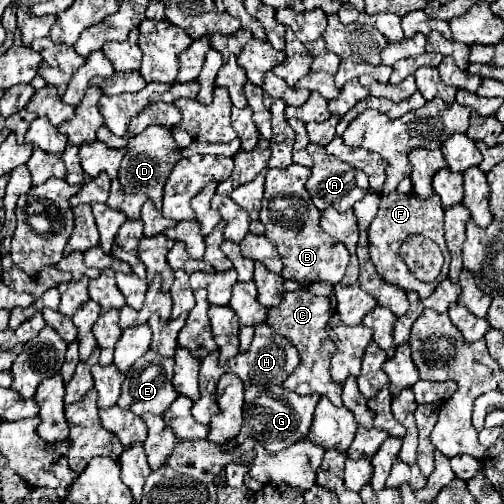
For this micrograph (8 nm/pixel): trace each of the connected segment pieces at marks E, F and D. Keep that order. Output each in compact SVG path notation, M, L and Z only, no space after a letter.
M148 350L132 368L126 372L126 380L122 384L122 394L118 400L120 408L128 408L134 414L142 416L146 412L152 414L164 414L166 408L178 398L178 392L172 388L172 372L174 372L174 360L164 360L162 356L156 356L156 352Z
M398 190L382 196L382 202L380 202L380 208L378 208L378 214L376 218L372 220L370 228L368 228L368 242L370 242L370 258L378 270L378 274L390 282L390 284L396 284L400 286L404 292L418 292L420 298L426 298L432 294L432 290L436 288L436 282L422 282L418 278L414 278L414 274L408 270L408 266L404 264L402 256L400 256L400 246L412 236L412 234L420 234L424 238L430 238L432 242L438 244L438 248L442 250L442 256L444 256L444 266L442 268L448 268L450 264L450 254L448 254L448 248L444 244L444 210L440 206L440 198L434 194L432 198L428 200L420 200L414 192L408 192L408 194L402 194Z
M148 126L142 134L132 136L132 140L128 142L128 152L124 156L124 162L120 166L120 184L124 188L124 192L128 194L136 194L136 192L144 192L158 210L162 210L162 190L166 184L166 178L170 174L170 170L178 164L180 156L180 148L176 146L172 132L168 128L162 126Z

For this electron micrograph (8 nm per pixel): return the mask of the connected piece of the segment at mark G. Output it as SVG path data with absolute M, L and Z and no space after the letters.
M246 386L244 420L242 420L242 430L236 436L236 444L242 444L246 438L254 438L272 454L296 444L296 440L308 436L312 426L312 412L318 400L320 396L300 396L296 392L288 392L282 386L270 386L270 388Z

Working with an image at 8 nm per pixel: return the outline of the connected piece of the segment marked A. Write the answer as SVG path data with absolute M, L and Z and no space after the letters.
M310 142L306 150L314 160L312 176L306 182L306 190L310 192L312 202L318 210L334 206L338 212L346 212L354 206L354 202L362 200L364 194L368 194L368 176L364 176L364 172L360 172L358 168L352 168L350 164L344 164L342 160L326 154L324 146L318 146L318 144Z

